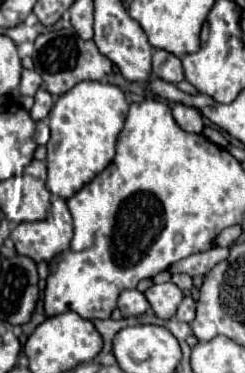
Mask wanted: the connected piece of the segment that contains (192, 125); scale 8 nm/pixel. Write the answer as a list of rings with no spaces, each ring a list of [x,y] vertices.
[[[174,104],[172,114],[174,114],[174,120],[178,122],[178,126],[182,130],[194,132],[194,134],[202,132],[204,122],[202,122],[202,116],[200,116],[200,112],[196,108],[190,108],[190,106],[184,106],[184,104]]]

